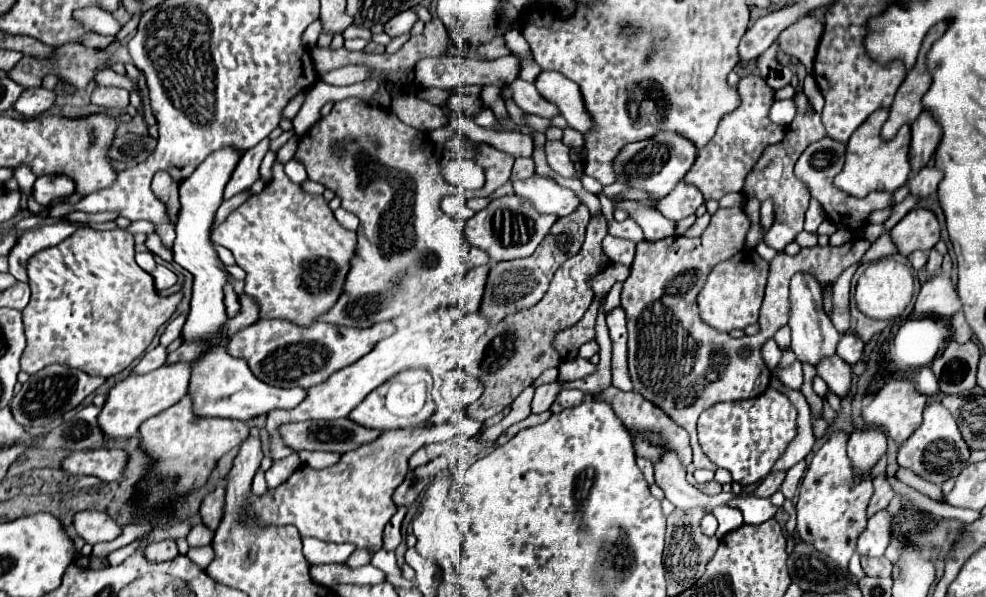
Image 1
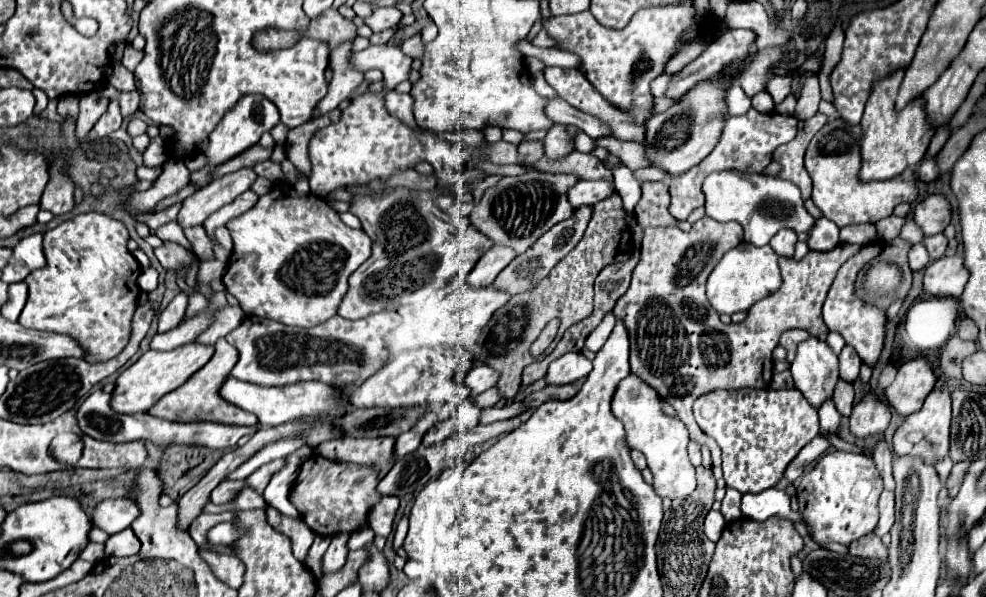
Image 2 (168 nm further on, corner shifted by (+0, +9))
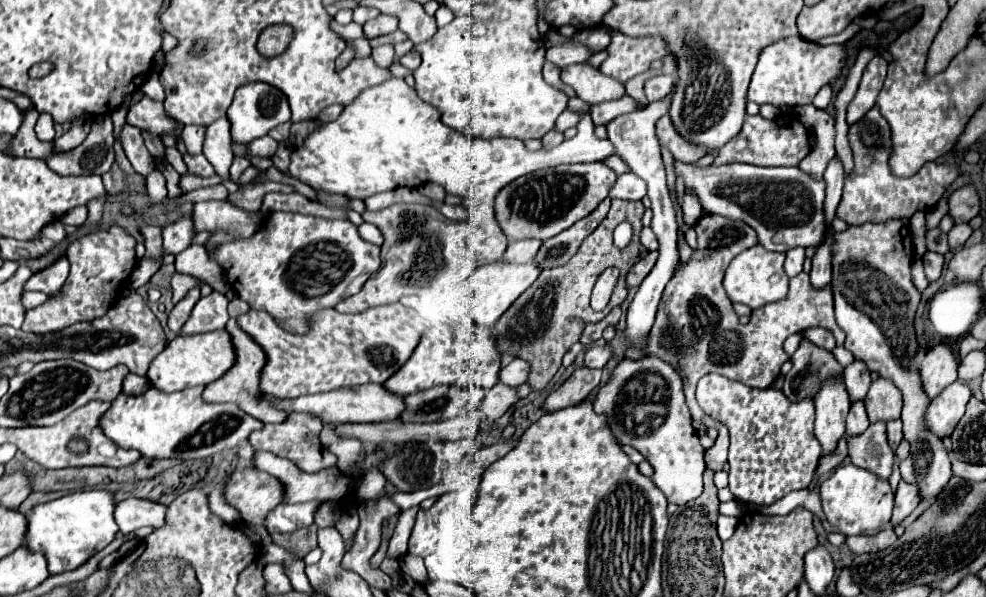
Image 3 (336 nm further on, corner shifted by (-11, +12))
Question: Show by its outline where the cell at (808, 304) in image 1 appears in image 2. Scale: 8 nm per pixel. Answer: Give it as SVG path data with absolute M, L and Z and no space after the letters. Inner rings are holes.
M809 337L797 349L797 357L791 363L791 375L795 387L815 409L819 409L821 401L833 397L833 389L839 381L837 355L827 347L827 343Z

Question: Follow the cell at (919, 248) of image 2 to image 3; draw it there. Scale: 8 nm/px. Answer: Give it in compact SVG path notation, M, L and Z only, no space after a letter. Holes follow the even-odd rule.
M928 250L928 252L922 256L922 264L924 264L926 278L928 278L930 282L932 282L932 280L938 280L938 278L940 278L940 272L942 272L944 256L942 256L942 254L938 254L938 252Z

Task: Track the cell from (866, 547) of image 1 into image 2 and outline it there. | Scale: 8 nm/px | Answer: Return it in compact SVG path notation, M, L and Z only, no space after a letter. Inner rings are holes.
M883 491L881 493L879 511L881 511L881 519L879 519L879 525L875 527L875 533L879 537L883 537L885 533L891 531L891 527L895 523L895 495L893 495L893 491Z

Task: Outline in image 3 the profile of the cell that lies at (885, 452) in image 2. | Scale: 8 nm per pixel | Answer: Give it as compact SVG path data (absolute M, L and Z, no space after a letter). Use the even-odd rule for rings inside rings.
M902 420L888 422L888 444L890 444L890 448L896 450L900 440L902 440Z

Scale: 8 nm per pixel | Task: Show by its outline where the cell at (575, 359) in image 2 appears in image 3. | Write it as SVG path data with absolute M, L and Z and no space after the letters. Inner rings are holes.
M604 344L604 346L596 346L596 348L590 348L584 356L584 366L586 368L602 368L608 358L612 354L612 346L610 344Z

